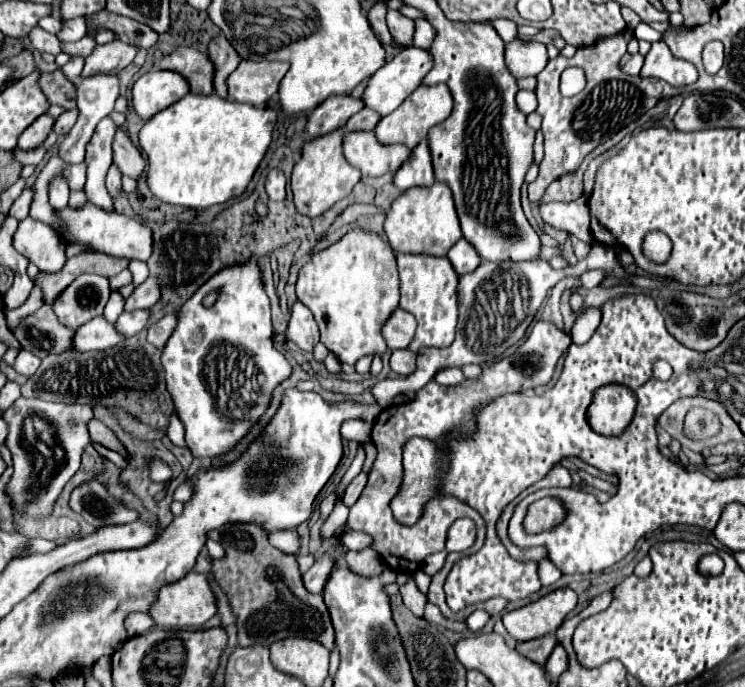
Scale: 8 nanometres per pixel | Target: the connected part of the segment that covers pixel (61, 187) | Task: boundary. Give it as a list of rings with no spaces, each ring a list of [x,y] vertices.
[[[56,177],[50,185],[50,205],[56,209],[56,211],[62,211],[66,205],[68,205],[68,185],[62,177]]]

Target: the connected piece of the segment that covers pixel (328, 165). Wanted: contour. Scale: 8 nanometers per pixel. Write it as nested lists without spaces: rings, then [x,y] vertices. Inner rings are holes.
[[[340,127],[332,131],[330,135],[316,137],[308,141],[302,149],[302,159],[296,163],[292,171],[292,193],[294,193],[294,203],[298,211],[306,217],[318,217],[326,213],[336,201],[344,199],[350,195],[352,187],[360,181],[360,171],[352,167],[344,153],[342,153],[342,139],[344,139],[346,129]]]

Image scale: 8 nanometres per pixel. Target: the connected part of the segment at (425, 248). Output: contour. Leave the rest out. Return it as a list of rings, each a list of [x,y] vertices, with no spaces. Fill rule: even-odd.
[[[436,181],[430,187],[412,187],[404,191],[386,211],[384,233],[396,253],[428,253],[434,257],[444,257],[462,237],[450,187]]]

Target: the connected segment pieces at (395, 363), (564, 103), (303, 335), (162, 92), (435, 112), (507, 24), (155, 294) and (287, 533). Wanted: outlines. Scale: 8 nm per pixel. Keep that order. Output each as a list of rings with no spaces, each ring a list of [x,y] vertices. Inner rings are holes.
[[[402,349],[402,351],[394,351],[390,357],[390,367],[394,373],[406,377],[416,369],[416,353],[412,353],[410,349]]]
[[[626,31],[620,33],[620,35],[610,35],[606,39],[596,41],[590,47],[584,47],[584,49],[580,47],[576,51],[576,55],[570,57],[570,59],[566,59],[564,55],[558,55],[556,59],[550,59],[548,65],[544,67],[544,71],[536,77],[536,89],[534,89],[534,93],[538,97],[538,109],[536,111],[542,115],[542,133],[544,133],[546,155],[544,155],[544,159],[542,159],[539,165],[538,177],[534,182],[528,183],[528,198],[530,201],[540,199],[540,195],[544,193],[544,190],[552,183],[552,180],[576,171],[580,167],[582,159],[592,149],[596,149],[600,143],[610,139],[614,133],[618,133],[630,121],[638,119],[642,113],[652,109],[664,97],[664,93],[672,93],[672,90],[668,91],[669,84],[664,81],[632,77],[632,75],[626,75],[626,73],[620,71],[620,59],[626,53],[626,43],[628,43],[628,33]],[[566,67],[582,67],[584,73],[586,73],[586,87],[578,95],[574,95],[574,97],[564,97],[560,93],[560,89],[558,89],[560,75],[562,75],[562,71]]]
[[[296,301],[292,307],[292,317],[290,317],[284,337],[288,341],[296,343],[302,351],[310,351],[310,353],[312,353],[314,345],[318,343],[318,325],[316,325],[312,313],[300,301]]]
[[[148,71],[132,85],[132,105],[148,121],[158,111],[190,93],[188,81],[176,71]]]
[[[444,83],[440,85],[420,85],[396,111],[382,117],[376,125],[374,133],[380,139],[380,143],[404,143],[408,147],[416,147],[422,139],[426,139],[428,129],[442,123],[452,111],[452,97]]]
[[[496,19],[496,21],[490,21],[490,25],[496,29],[496,33],[502,37],[504,43],[516,39],[516,35],[518,35],[516,23],[512,23],[510,19]]]
[[[150,275],[142,285],[134,289],[134,293],[126,299],[126,309],[144,309],[152,307],[160,299],[160,279],[156,275]]]
[[[284,529],[284,531],[272,531],[270,533],[272,545],[288,555],[296,555],[300,551],[300,535],[296,529]]]

